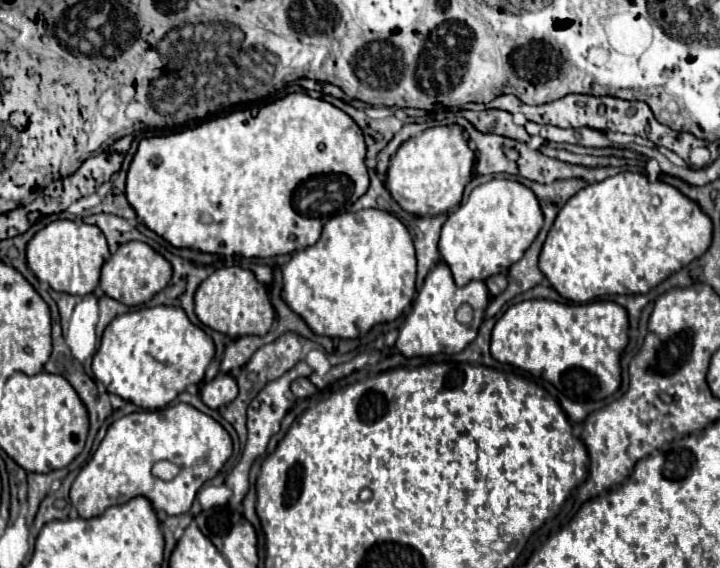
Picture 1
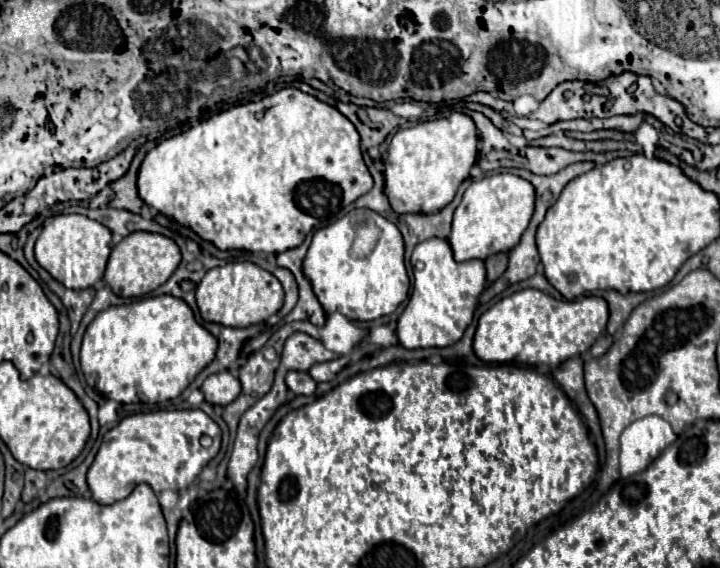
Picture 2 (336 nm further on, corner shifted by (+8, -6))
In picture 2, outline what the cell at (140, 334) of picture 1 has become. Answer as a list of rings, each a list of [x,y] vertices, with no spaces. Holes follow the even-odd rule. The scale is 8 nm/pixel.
[[[162,294],[102,310],[84,332],[80,364],[88,386],[92,386],[98,394],[122,404],[136,402],[138,398],[140,402],[156,404],[182,394],[182,390],[196,378],[196,374],[214,360],[214,354],[216,338],[196,320],[192,308],[176,296]]]

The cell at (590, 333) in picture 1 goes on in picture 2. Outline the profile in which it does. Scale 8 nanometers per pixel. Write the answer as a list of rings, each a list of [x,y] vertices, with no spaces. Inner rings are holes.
[[[524,288],[520,292],[514,292],[512,296],[498,300],[480,316],[474,334],[474,354],[484,362],[520,360],[526,364],[542,362],[542,364],[556,366],[568,356],[586,352],[596,342],[596,338],[606,330],[606,322],[608,322],[608,304],[604,298],[582,296],[576,300],[556,300],[536,288]]]

